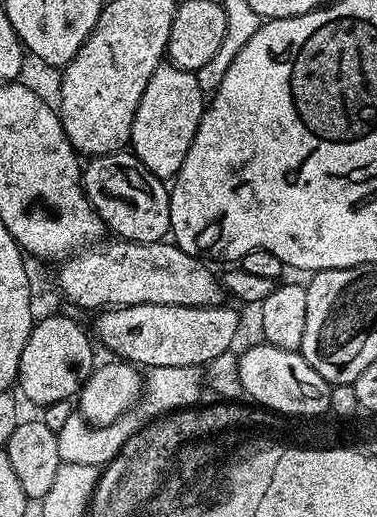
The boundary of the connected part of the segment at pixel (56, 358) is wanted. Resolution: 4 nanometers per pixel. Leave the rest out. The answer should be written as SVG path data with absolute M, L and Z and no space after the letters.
M69 315L38 318L33 324L33 332L27 337L27 345L23 345L23 357L19 357L16 386L21 387L20 394L38 403L41 409L55 401L72 400L95 370L91 335L90 339L88 333Z

